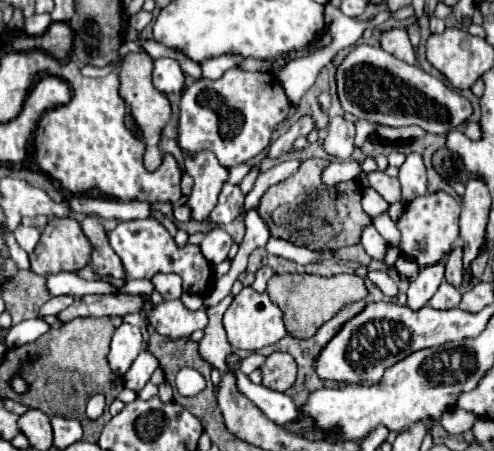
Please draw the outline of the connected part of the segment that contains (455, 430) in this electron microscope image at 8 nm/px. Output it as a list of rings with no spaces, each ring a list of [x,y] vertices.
[[[453,408],[453,410],[445,412],[445,416],[441,418],[441,426],[449,434],[463,434],[463,432],[471,430],[471,426],[475,422],[477,422],[477,416],[473,412],[463,410],[463,408]]]

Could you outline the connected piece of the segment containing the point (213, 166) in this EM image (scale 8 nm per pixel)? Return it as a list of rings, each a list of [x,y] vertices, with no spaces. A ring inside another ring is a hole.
[[[201,152],[201,156],[195,156],[193,160],[185,158],[185,172],[193,178],[193,190],[187,198],[191,220],[203,222],[215,208],[217,196],[229,172],[211,152]]]

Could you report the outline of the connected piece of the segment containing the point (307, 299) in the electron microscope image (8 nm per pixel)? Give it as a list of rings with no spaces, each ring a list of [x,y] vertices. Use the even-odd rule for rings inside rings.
[[[273,274],[267,284],[267,294],[283,310],[287,332],[295,338],[311,338],[319,326],[331,320],[345,304],[365,298],[367,290],[363,278],[357,274],[337,274],[329,278],[315,274]]]

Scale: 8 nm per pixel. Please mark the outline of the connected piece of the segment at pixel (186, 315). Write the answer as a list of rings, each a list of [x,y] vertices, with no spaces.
[[[139,294],[143,298],[141,314],[147,322],[159,332],[169,338],[189,338],[191,332],[203,330],[207,326],[207,312],[195,310],[191,312],[181,300],[165,300],[161,304],[153,304],[151,296]]]

